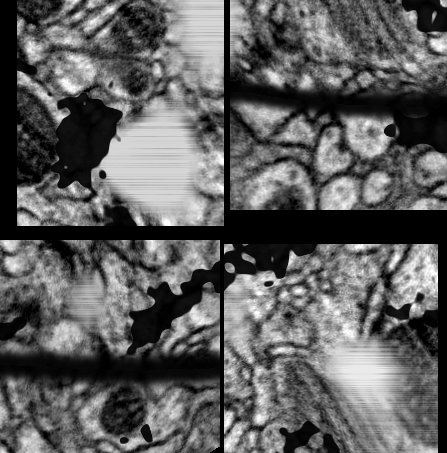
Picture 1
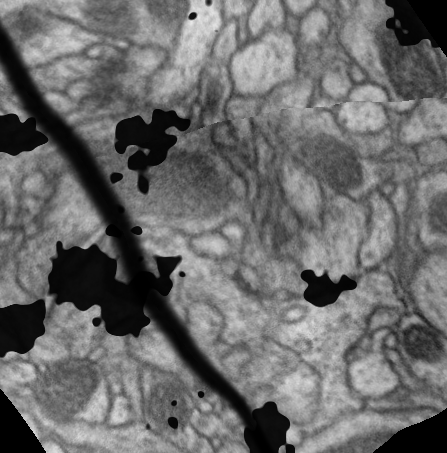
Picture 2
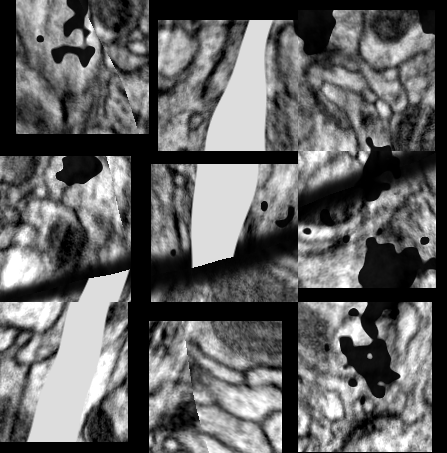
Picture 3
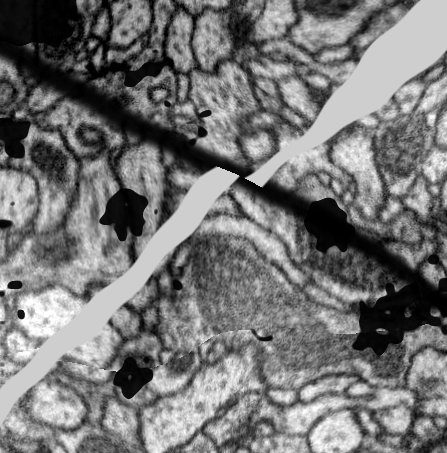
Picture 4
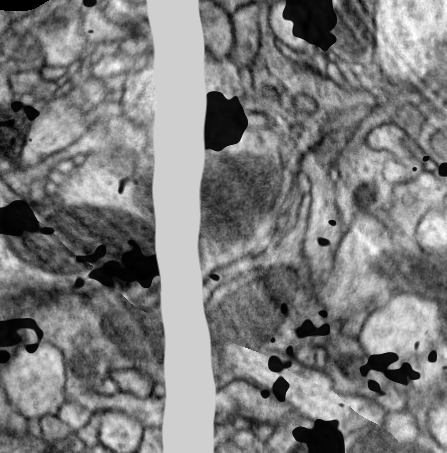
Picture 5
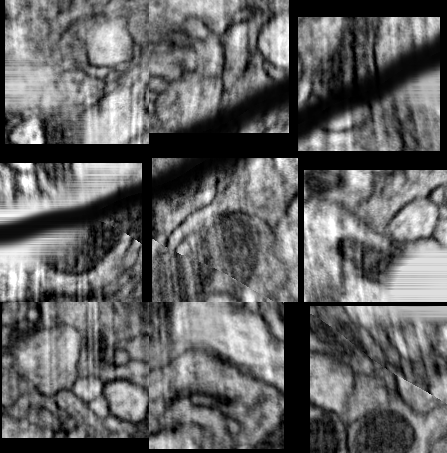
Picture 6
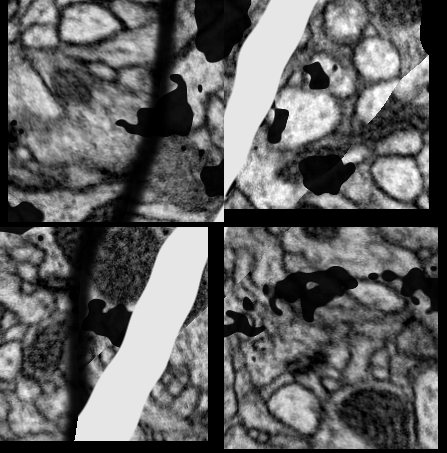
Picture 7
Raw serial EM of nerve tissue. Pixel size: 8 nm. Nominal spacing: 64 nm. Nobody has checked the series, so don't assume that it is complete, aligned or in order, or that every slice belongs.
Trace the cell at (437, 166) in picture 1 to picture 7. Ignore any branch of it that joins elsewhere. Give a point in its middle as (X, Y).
(406, 141)

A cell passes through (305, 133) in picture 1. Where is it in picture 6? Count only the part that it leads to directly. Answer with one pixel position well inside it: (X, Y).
(367, 393)

